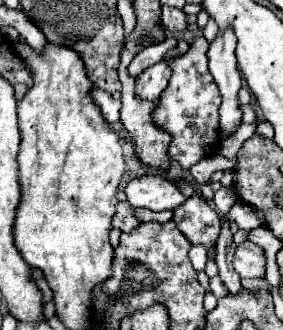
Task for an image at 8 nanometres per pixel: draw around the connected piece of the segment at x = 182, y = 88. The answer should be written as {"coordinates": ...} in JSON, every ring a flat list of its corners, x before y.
{"coordinates":[[198,36,190,42,188,52,168,60,172,68,172,76,168,88,162,92,156,110,152,112,154,124,172,136,168,146,168,154,176,160,184,170,190,170,208,154,216,152,220,146,220,126,218,126,218,108,220,108,220,92,214,84,214,78,208,70,208,42,204,36]]}

